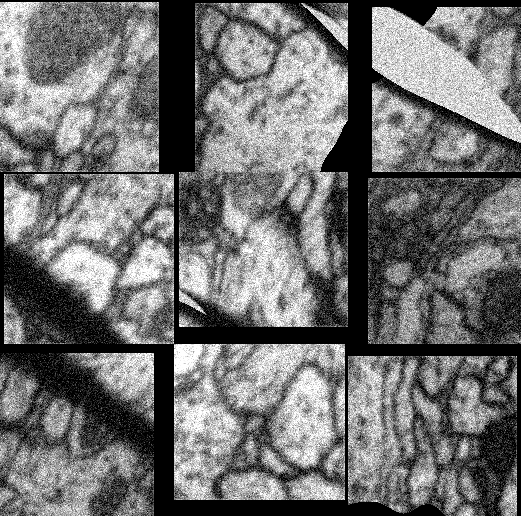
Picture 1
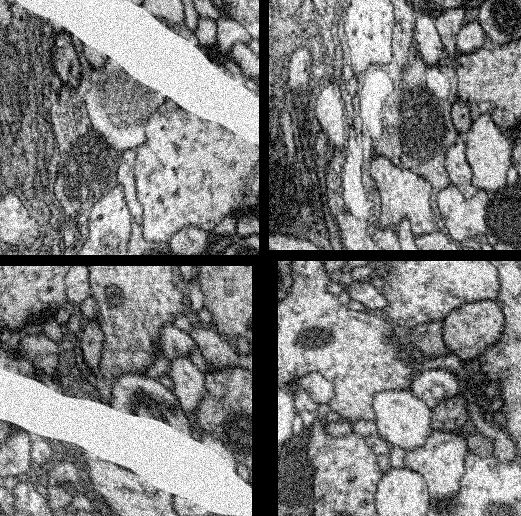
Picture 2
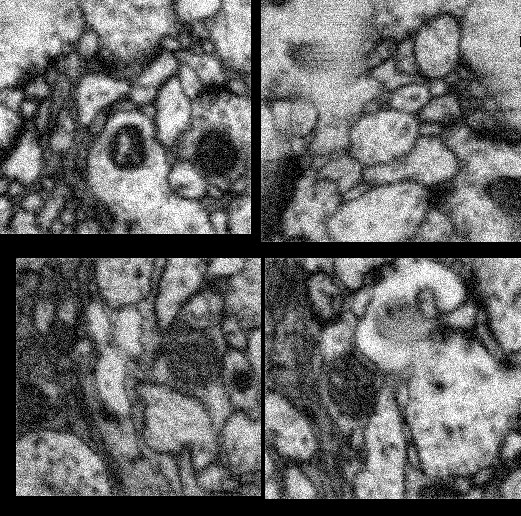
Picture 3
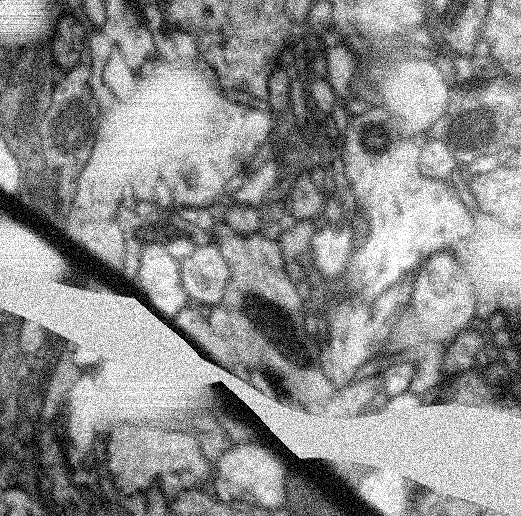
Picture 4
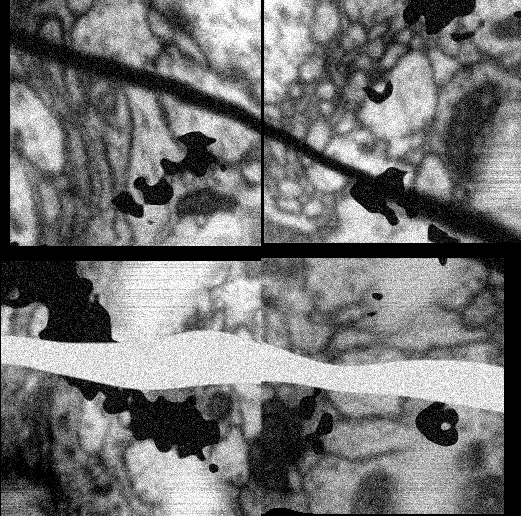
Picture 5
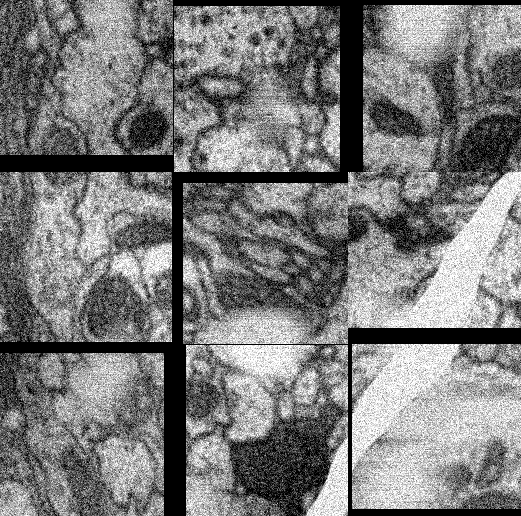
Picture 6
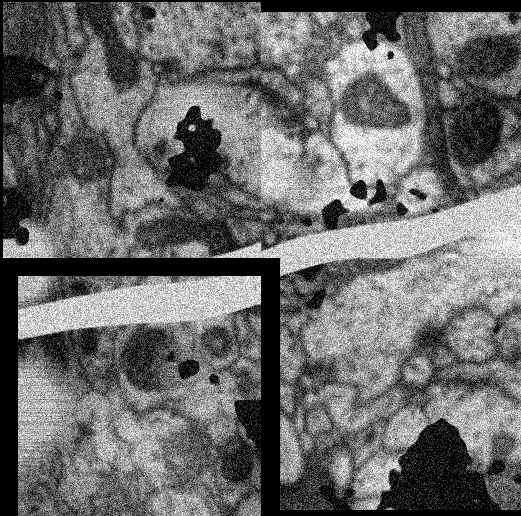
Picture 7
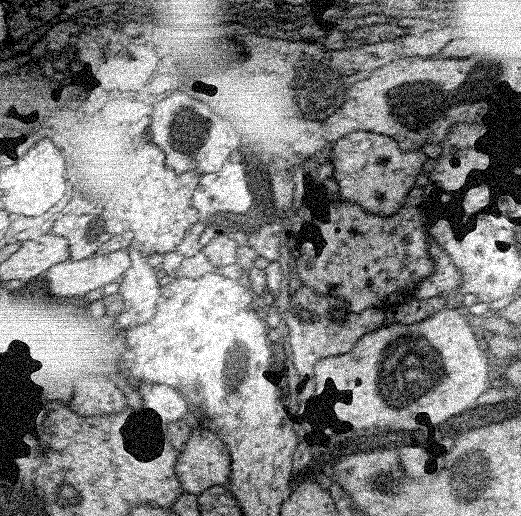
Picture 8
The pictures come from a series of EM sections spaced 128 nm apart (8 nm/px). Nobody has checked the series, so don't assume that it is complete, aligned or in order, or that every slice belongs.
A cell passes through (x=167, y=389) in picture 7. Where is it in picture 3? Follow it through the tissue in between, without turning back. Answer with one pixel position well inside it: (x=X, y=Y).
(x=184, y=273)

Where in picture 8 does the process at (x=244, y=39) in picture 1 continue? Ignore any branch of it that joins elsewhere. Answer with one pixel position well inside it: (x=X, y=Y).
(x=205, y=461)

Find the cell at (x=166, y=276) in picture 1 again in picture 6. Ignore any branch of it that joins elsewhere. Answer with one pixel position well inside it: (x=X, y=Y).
(x=397, y=114)

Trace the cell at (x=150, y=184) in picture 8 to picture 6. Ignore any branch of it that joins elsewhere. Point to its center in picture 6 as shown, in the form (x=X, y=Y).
(x=157, y=358)

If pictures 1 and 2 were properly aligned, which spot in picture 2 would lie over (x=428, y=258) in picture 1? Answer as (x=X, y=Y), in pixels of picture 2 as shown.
(x=348, y=119)

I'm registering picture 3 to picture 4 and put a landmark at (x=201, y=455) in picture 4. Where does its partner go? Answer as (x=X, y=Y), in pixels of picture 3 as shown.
(x=213, y=437)

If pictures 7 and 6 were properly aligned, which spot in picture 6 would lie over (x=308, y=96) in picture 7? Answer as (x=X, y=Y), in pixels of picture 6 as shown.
(x=289, y=98)

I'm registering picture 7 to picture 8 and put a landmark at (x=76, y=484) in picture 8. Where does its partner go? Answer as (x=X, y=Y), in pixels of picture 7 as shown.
(x=498, y=441)

